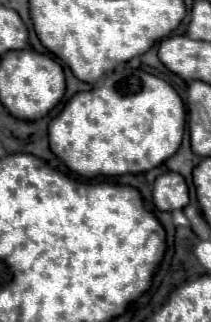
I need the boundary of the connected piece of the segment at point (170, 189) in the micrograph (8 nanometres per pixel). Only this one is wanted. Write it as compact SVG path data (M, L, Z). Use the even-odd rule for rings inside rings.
M164 173L154 181L154 205L160 211L174 211L188 205L188 187L180 173Z

